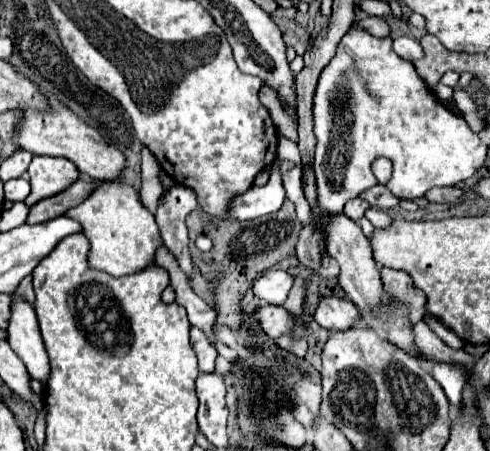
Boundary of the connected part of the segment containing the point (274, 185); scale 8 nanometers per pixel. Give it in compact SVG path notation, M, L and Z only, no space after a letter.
M276 161L276 167L272 169L270 181L264 187L250 187L250 191L238 195L234 203L230 205L230 215L234 219L250 221L258 219L262 215L270 215L278 211L286 199L286 191L282 185L282 177L278 173L280 161Z

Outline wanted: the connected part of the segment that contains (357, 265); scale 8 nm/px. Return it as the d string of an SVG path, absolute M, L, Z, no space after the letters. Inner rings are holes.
M344 213L322 215L322 219L318 219L318 221L320 221L322 231L326 233L328 253L340 265L340 279L338 279L338 283L346 291L348 299L360 309L362 319L372 329L378 329L386 337L386 341L390 341L398 349L410 353L418 361L428 361L414 347L414 329L412 329L412 323L408 321L408 309L394 295L386 295L384 285L382 285L382 277L380 277L380 269L376 267L376 261L374 261L374 255L372 255L370 241L364 237L360 225L356 221L352 221L352 219L348 219Z

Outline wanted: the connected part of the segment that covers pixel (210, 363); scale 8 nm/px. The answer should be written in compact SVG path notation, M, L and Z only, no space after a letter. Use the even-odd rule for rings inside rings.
M192 327L192 331L190 331L190 343L192 343L192 349L194 349L196 355L198 355L200 371L202 371L202 373L212 373L212 371L214 371L214 361L216 361L218 353L216 353L216 349L210 345L210 341L206 339L206 335L204 335L200 329Z

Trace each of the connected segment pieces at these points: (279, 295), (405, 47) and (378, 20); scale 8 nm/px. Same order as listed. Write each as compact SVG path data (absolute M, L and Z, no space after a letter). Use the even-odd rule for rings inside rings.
M270 269L254 281L252 291L258 299L262 299L266 303L282 305L286 301L286 295L288 295L292 283L294 283L294 279L286 271Z
M398 37L398 39L394 41L394 51L396 51L402 59L412 61L412 63L424 57L424 55L422 55L422 45L420 45L416 39L410 39L410 37Z
M366 17L360 21L360 27L366 29L368 33L374 33L376 37L386 37L390 35L390 25L382 17Z

